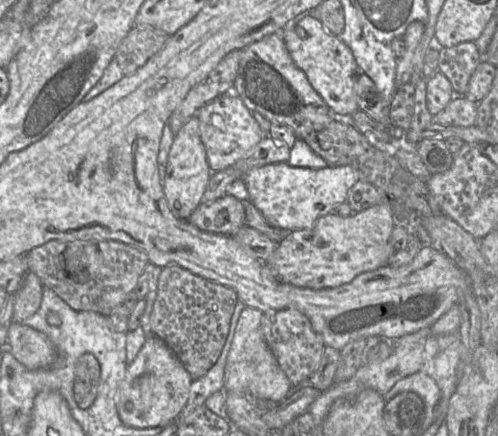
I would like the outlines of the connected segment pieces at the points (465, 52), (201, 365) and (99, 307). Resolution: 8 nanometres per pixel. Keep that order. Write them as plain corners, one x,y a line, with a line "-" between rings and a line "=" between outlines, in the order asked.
472,41
462,42
449,48
440,47
438,70
451,82
455,94
465,95
470,77
481,62
481,59
482,56
475,42
=
178,265
162,268
158,277
158,293
150,318
151,332
162,339
182,362
191,378
203,377
217,362
230,332
239,296
230,287
205,279
=
102,239
50,240
31,249
24,257
28,270
40,279
44,287
52,290
73,310
92,311
107,316
112,309
122,305
150,262
146,253
134,246
115,240

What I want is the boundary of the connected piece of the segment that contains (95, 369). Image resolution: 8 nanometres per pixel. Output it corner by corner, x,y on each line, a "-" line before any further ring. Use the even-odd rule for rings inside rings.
84,353
77,359
73,394
79,408
89,408
95,401
100,376
100,365
93,354

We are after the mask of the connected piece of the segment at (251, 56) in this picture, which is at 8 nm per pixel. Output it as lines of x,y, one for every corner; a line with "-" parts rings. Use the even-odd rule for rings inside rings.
275,32
259,41
251,43
241,51
240,65
234,82
233,92
241,98
251,112
260,113
271,124
289,127
299,139
304,139
313,131
323,129
335,118
344,120
349,118
337,117
323,98
316,92
305,73
292,60
280,32

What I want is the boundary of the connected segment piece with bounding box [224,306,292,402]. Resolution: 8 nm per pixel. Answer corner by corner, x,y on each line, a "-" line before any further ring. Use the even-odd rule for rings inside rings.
245,306
242,310
225,364
224,390
277,402
288,395
292,385
265,340
261,329
262,315
263,312
256,308

